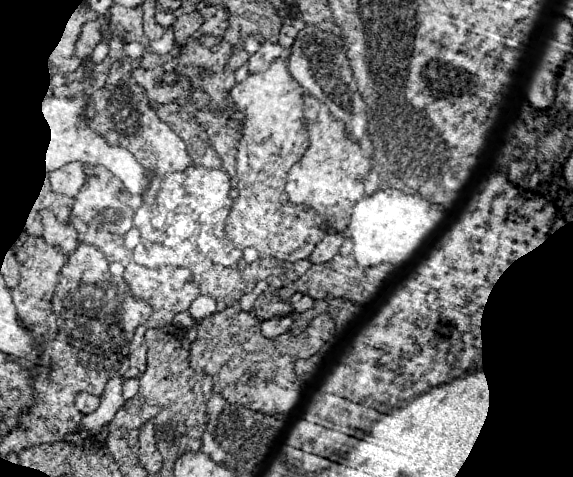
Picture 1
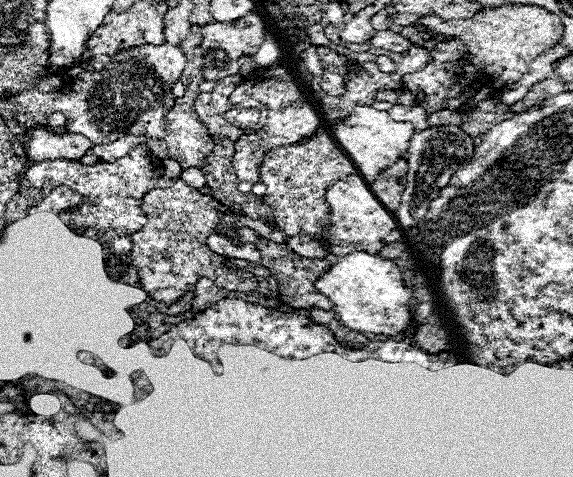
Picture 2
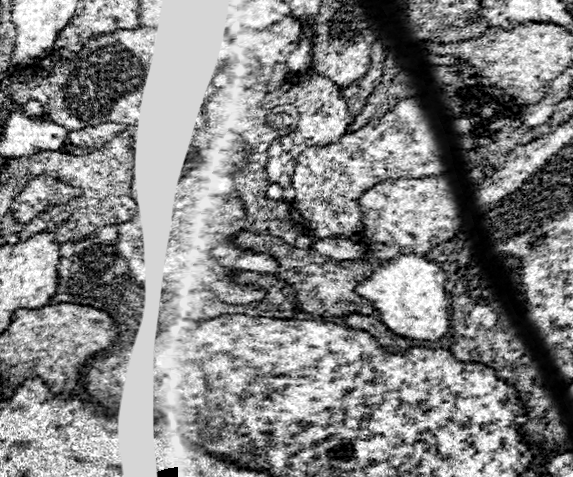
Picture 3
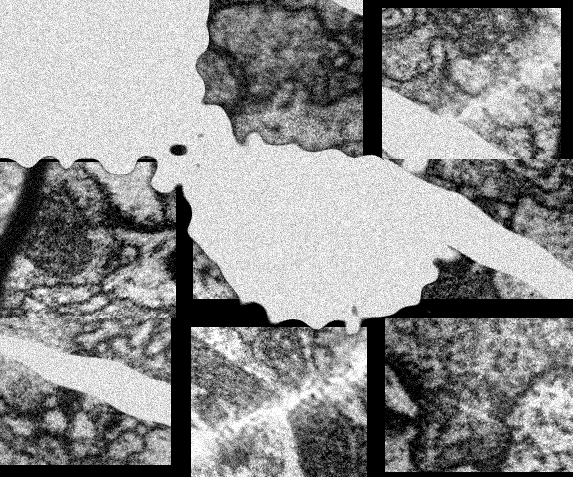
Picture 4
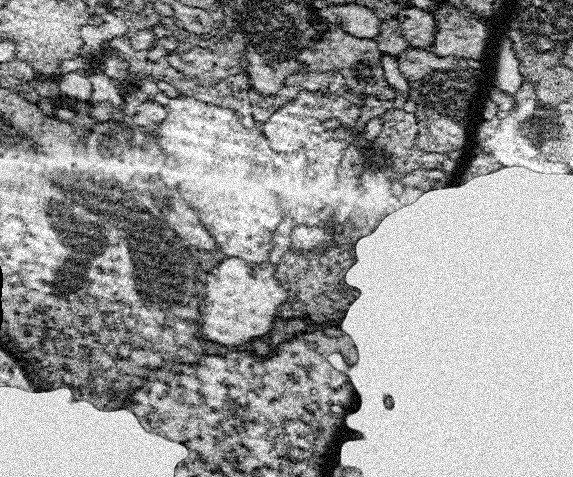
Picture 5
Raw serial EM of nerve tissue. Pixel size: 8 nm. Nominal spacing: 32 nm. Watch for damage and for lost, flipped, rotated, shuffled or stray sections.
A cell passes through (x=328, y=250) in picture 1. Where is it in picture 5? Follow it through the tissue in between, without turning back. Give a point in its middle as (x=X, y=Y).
(x=305, y=238)

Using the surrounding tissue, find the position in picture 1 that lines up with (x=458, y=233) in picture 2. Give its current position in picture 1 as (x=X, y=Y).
(x=401, y=81)

